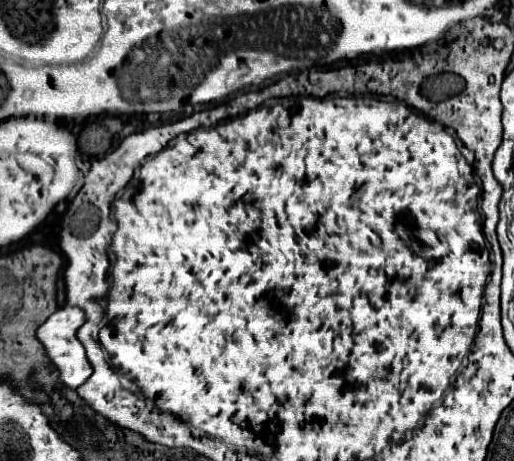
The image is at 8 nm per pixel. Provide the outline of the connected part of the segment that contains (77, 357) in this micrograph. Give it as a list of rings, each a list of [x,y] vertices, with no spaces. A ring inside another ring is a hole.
[[[65,305],[57,313],[53,313],[53,317],[49,317],[49,321],[45,321],[37,329],[37,339],[45,345],[47,355],[51,357],[53,365],[59,369],[63,383],[73,387],[73,389],[81,387],[91,377],[91,373],[93,373],[93,367],[91,367],[91,363],[89,363],[89,359],[85,355],[85,349],[83,349],[81,341],[77,339],[77,331],[79,331],[79,327],[83,323],[85,323],[85,313],[79,307]]]

